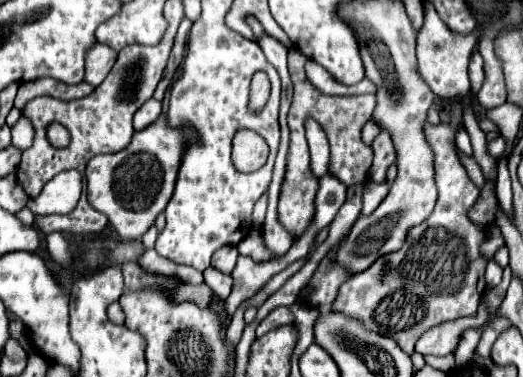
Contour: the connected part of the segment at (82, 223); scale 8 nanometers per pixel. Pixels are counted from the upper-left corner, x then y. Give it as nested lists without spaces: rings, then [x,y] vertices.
[[[86,187],[82,191],[82,197],[76,205],[74,211],[66,215],[36,215],[34,225],[44,233],[54,233],[54,231],[66,231],[66,233],[100,233],[106,227],[108,219],[104,213],[92,209],[92,205],[86,201]]]

